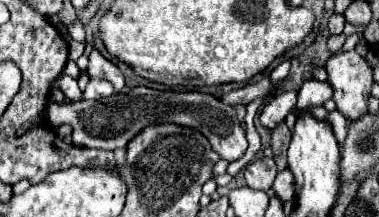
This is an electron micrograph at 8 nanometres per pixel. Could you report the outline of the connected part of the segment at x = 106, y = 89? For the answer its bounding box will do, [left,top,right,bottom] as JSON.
[84,78,114,100]

